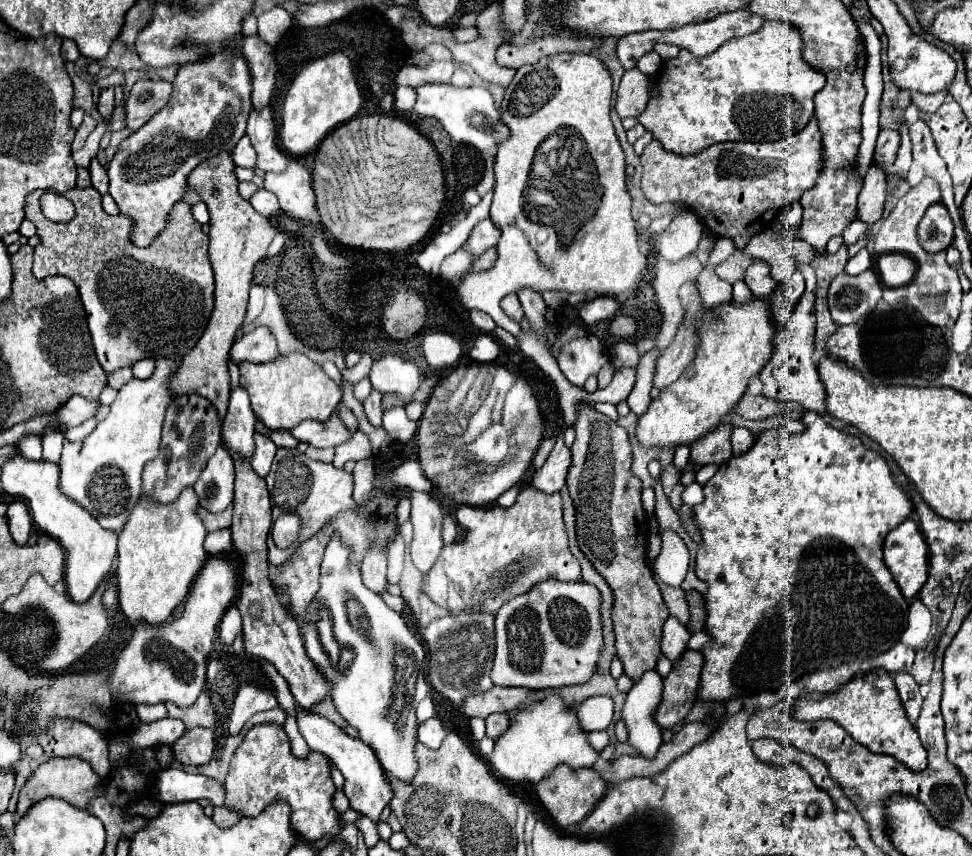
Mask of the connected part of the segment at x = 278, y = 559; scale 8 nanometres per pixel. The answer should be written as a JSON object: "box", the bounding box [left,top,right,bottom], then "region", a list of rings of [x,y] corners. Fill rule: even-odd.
{"box":[269,541,291,565],"region":[[[269,541],[269,563],[271,565],[279,565],[279,563],[287,561],[289,555],[291,555],[291,549],[277,549],[273,545],[273,541]]]}

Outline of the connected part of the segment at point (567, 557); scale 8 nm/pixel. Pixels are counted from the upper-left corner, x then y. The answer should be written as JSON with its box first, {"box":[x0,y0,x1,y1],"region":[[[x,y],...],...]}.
{"box":[423,485,581,615],"region":[[[525,485],[517,501],[511,507],[489,507],[477,509],[471,507],[471,531],[465,531],[465,539],[461,543],[453,543],[443,547],[437,563],[423,579],[423,591],[451,615],[461,613],[491,613],[495,615],[507,601],[513,597],[527,593],[533,585],[547,579],[561,581],[581,581],[581,565],[569,551],[567,529],[563,521],[563,501],[561,493],[543,495],[543,491],[535,491],[535,487]]]}

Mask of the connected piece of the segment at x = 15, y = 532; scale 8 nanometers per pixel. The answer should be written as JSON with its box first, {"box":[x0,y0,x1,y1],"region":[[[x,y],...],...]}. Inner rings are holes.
{"box":[7,501,33,546],"region":[[[13,501],[9,505],[7,519],[9,519],[9,531],[14,541],[20,546],[25,546],[33,527],[33,519],[27,505],[23,501]]]}

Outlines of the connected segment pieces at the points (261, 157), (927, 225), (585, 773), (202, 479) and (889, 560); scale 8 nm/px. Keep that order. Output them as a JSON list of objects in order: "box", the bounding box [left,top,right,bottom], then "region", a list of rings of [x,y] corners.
[{"box":[247,105,289,173],"region":[[[267,105],[263,109],[251,107],[247,135],[251,139],[253,149],[257,151],[257,167],[261,171],[265,171],[265,173],[267,171],[281,173],[281,171],[287,169],[289,159],[283,153],[283,149],[279,147],[271,105]]]},{"box":[917,203,953,253],"region":[[[933,203],[927,207],[923,219],[917,227],[919,245],[927,253],[939,253],[953,243],[953,221],[943,203]]]},{"box":[535,765,607,829],"region":[[[559,765],[547,779],[543,779],[537,785],[535,791],[537,791],[537,797],[543,803],[545,811],[549,813],[549,817],[555,821],[555,825],[565,829],[569,825],[581,823],[589,815],[589,811],[595,807],[595,803],[607,791],[607,785],[599,777],[599,773],[595,773],[593,769],[577,769],[575,771],[575,769],[567,767],[567,765]]]},{"box":[193,445,235,513],"region":[[[219,445],[193,487],[201,507],[209,509],[211,513],[221,513],[233,501],[233,481],[235,463],[231,455]]]},{"box":[883,519,927,599],"region":[[[913,519],[889,531],[883,541],[883,561],[903,597],[913,599],[927,581],[927,543]]]}]

